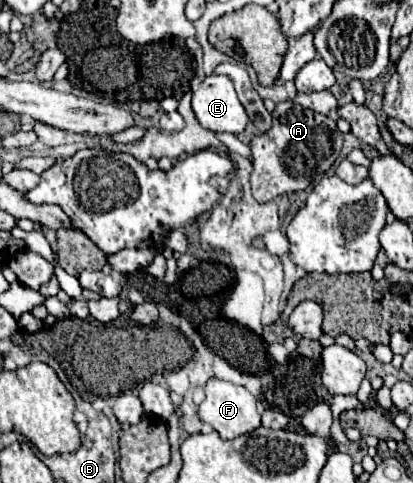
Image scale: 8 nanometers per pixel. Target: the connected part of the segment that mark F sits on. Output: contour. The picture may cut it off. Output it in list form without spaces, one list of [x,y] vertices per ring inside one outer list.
[[[212,378],[206,382],[204,392],[206,392],[206,398],[198,406],[198,416],[202,422],[210,424],[224,440],[238,438],[238,436],[248,434],[260,426],[260,414],[256,410],[256,398],[244,386],[236,386],[236,384]]]

